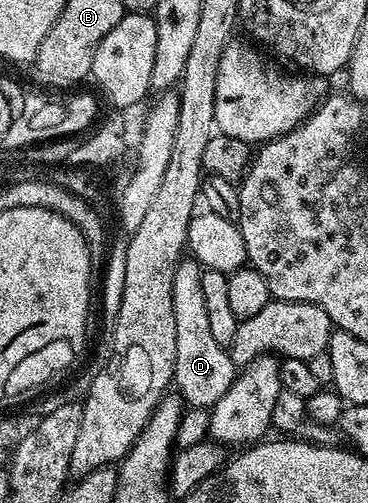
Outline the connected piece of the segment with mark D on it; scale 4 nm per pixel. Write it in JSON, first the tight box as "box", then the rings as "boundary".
{"box":[174,259,237,409],"boundary":[[[195,259],[181,260],[174,271],[174,347],[176,348],[176,372],[174,389],[182,398],[185,406],[194,409],[208,409],[226,391],[230,383],[236,381],[237,365],[232,361],[232,354],[225,346],[214,339],[210,331],[210,315],[206,315],[206,298],[202,296],[202,266]]]}

